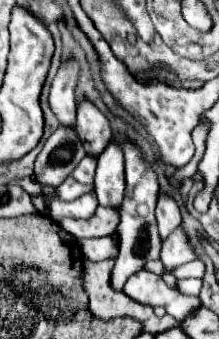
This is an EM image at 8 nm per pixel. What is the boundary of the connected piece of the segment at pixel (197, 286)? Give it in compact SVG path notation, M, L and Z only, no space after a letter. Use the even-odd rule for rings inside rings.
M185 278L185 280L179 280L179 292L197 296L199 290L201 290L201 280L199 280L199 278Z

